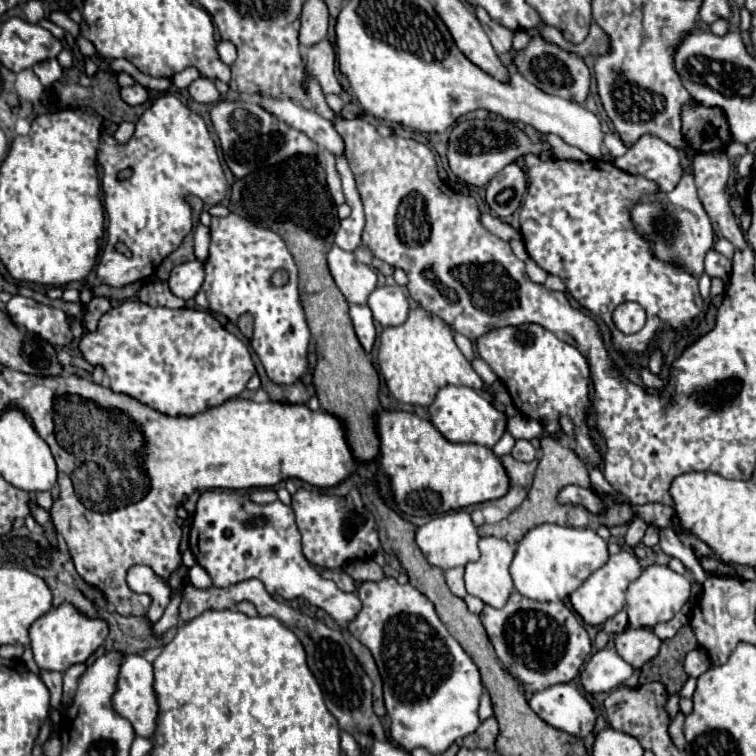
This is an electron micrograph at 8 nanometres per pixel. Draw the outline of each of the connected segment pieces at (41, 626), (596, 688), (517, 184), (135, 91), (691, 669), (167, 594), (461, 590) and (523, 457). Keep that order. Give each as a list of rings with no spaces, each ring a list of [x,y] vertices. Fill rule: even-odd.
[[[64,602],[58,608],[52,608],[44,616],[40,616],[30,626],[30,640],[32,640],[32,652],[38,668],[42,670],[58,670],[64,672],[72,664],[86,662],[94,650],[106,640],[108,636],[108,624],[102,618],[88,618],[84,616],[76,606]]]
[[[614,648],[598,650],[580,672],[580,682],[586,692],[610,692],[618,686],[622,686],[630,676],[634,668],[626,664]]]
[[[508,164],[486,188],[486,202],[498,218],[512,216],[526,192],[526,174],[518,164]]]
[[[134,84],[134,86],[128,86],[128,88],[122,88],[120,90],[120,96],[126,104],[130,106],[138,106],[138,104],[144,104],[148,100],[148,90],[142,88],[140,84]]]
[[[696,648],[692,650],[686,660],[684,660],[684,670],[688,676],[692,678],[698,678],[700,674],[704,674],[706,670],[710,668],[710,658],[708,658],[708,652],[702,650],[702,648]]]
[[[132,566],[128,570],[126,582],[130,590],[136,590],[138,594],[148,594],[152,598],[148,620],[158,622],[172,598],[172,588],[168,586],[168,580],[162,580],[160,576],[156,576],[150,570],[150,566]]]
[[[458,566],[458,568],[452,568],[452,570],[446,570],[446,582],[452,590],[454,596],[458,598],[464,598],[466,596],[466,588],[464,588],[464,568]]]
[[[516,440],[514,448],[512,448],[512,456],[520,462],[532,462],[536,458],[536,450],[528,440]]]

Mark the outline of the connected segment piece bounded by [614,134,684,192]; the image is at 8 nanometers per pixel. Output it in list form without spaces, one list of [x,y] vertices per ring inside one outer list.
[[[650,134],[632,144],[624,156],[614,160],[614,164],[628,174],[656,182],[662,192],[674,190],[684,174],[678,150]]]

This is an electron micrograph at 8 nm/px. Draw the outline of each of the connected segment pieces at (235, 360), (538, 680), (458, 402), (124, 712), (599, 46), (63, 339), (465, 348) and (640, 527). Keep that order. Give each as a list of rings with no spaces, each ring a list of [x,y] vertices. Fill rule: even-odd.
[[[126,300],[108,310],[98,320],[96,332],[86,332],[82,336],[80,350],[90,364],[104,366],[114,392],[124,392],[170,416],[194,416],[208,408],[220,406],[222,402],[238,396],[246,388],[246,382],[256,374],[248,346],[224,330],[224,326],[210,312],[198,312],[190,308],[152,308],[140,300]]]
[[[514,592],[504,608],[484,606],[480,622],[496,650],[498,660],[530,694],[574,680],[590,654],[588,632],[564,602],[536,602]]]
[[[444,386],[428,410],[432,424],[450,442],[474,442],[492,448],[506,430],[506,416],[476,390],[466,386]]]
[[[130,654],[124,658],[122,666],[120,666],[120,680],[118,680],[118,690],[112,698],[114,708],[120,716],[124,716],[126,720],[130,720],[130,724],[134,726],[134,732],[138,736],[144,738],[154,738],[154,728],[156,728],[156,718],[158,718],[158,698],[152,686],[152,664],[146,662],[142,656],[138,654]]]
[[[592,22],[588,38],[582,44],[574,46],[574,54],[578,54],[580,58],[584,58],[584,56],[602,56],[602,54],[606,54],[604,52],[606,48],[608,48],[606,32],[602,32],[602,28],[596,22]]]
[[[12,296],[6,308],[16,326],[24,326],[54,346],[68,346],[74,338],[68,316],[58,308],[38,304],[36,300],[24,296]]]
[[[454,332],[454,342],[456,342],[456,346],[462,350],[462,354],[468,358],[468,360],[472,360],[474,358],[474,350],[472,350],[472,342],[466,338],[466,336],[462,336],[462,334],[458,334],[458,332]]]
[[[634,516],[634,518],[628,524],[626,542],[628,542],[630,546],[634,546],[634,544],[640,544],[638,540],[644,536],[647,528],[648,524],[646,524],[642,518],[639,516]]]

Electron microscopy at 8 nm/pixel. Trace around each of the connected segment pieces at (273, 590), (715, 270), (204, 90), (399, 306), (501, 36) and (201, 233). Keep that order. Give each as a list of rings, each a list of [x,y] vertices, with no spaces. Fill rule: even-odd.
[[[202,492],[192,520],[190,550],[196,562],[210,574],[216,588],[228,588],[256,578],[266,586],[268,594],[284,600],[306,598],[312,606],[326,610],[340,626],[354,620],[354,616],[358,616],[358,608],[362,608],[356,592],[342,592],[332,580],[324,580],[314,566],[308,564],[302,554],[294,510],[280,500],[260,506],[236,492]],[[256,520],[260,520],[258,526]],[[224,530],[230,530],[232,536],[226,538]]]
[[[710,250],[706,254],[706,274],[710,278],[726,278],[730,274],[730,262],[716,250]]]
[[[200,76],[198,80],[194,80],[190,86],[188,86],[188,92],[190,96],[196,100],[196,102],[204,102],[204,104],[214,104],[220,100],[220,94],[214,86],[212,80]]]
[[[380,286],[368,296],[374,320],[382,326],[400,326],[408,318],[408,298],[402,286]]]
[[[476,8],[476,16],[484,28],[484,32],[488,34],[494,50],[498,54],[504,54],[504,52],[510,52],[512,50],[512,38],[514,38],[514,32],[510,32],[508,28],[504,28],[502,24],[494,22],[488,12],[484,8]]]
[[[198,224],[196,232],[194,232],[194,254],[200,262],[204,262],[208,258],[208,244],[210,244],[210,232],[206,226]]]

